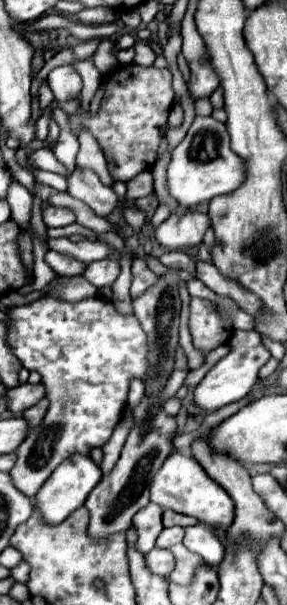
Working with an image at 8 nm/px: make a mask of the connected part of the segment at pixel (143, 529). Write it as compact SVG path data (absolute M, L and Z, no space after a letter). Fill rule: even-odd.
M148 503L144 509L140 509L134 515L132 525L138 531L138 541L136 547L140 549L140 553L148 553L154 549L156 537L160 535L162 527L162 509L156 503Z

